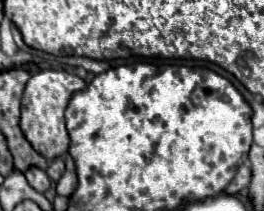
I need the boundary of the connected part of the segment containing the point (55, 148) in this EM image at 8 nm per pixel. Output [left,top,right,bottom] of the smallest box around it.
[20,69,86,161]

